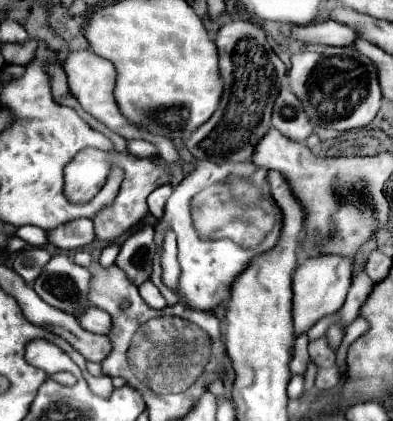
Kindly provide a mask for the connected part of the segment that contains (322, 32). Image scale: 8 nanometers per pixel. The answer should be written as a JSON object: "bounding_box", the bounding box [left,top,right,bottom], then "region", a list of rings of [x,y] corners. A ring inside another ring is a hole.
{"bounding_box":[293,21,357,45],"region":[[[323,21],[323,23],[311,23],[305,27],[295,27],[293,29],[295,39],[307,43],[307,41],[315,41],[315,43],[323,43],[323,45],[353,45],[357,41],[357,31],[351,29],[345,23],[339,21]]]}

